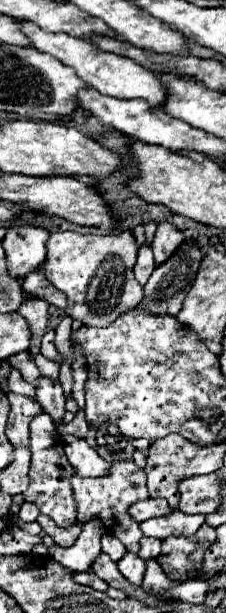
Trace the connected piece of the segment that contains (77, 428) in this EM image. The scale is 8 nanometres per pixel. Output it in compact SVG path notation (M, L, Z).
M77 410L73 422L66 424L58 424L55 426L56 431L60 435L73 434L77 438L85 438L87 436L87 420L85 420L85 412Z

